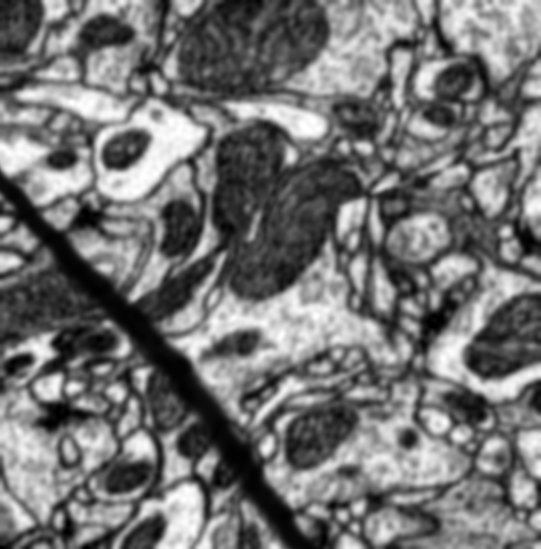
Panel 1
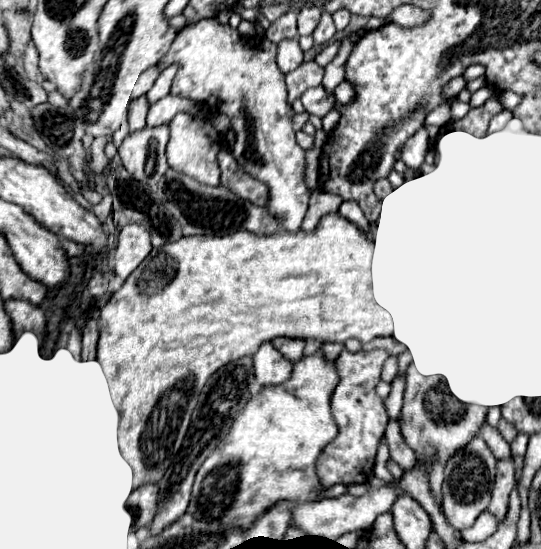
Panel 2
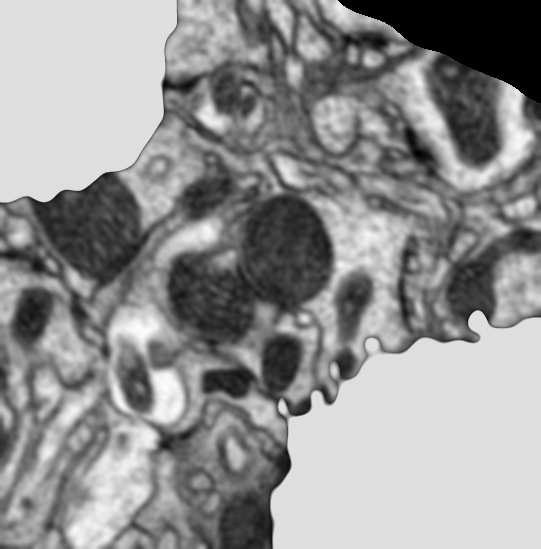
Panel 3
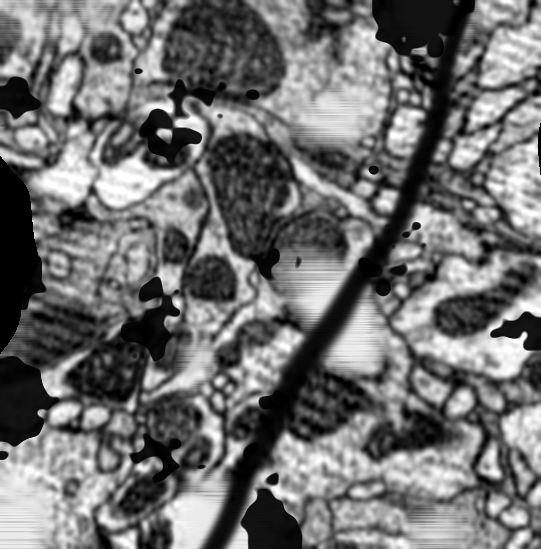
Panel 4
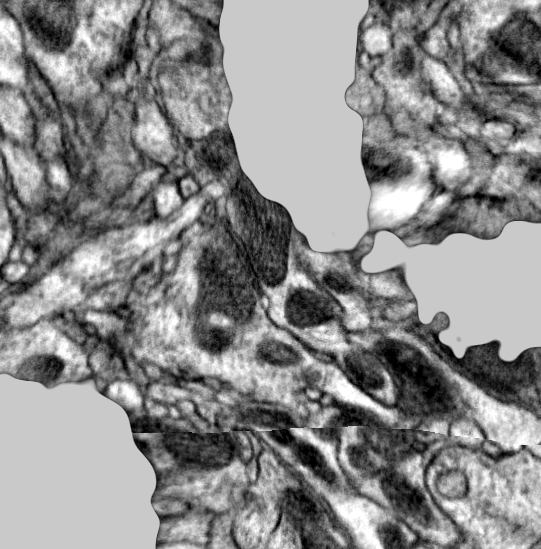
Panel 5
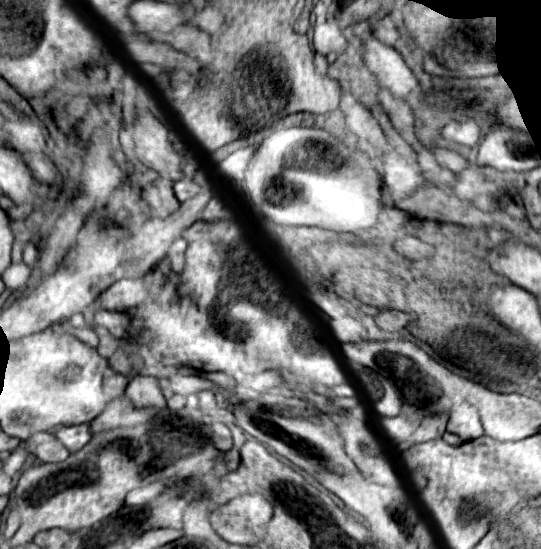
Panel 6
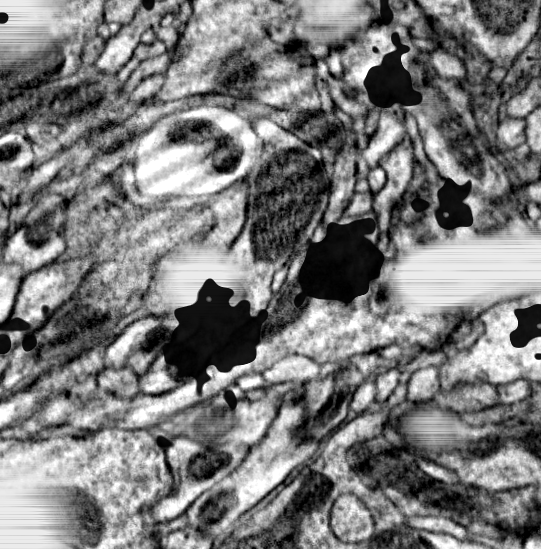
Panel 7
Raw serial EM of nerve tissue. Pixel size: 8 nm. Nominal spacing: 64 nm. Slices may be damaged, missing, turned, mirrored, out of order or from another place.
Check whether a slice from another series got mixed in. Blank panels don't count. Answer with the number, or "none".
2

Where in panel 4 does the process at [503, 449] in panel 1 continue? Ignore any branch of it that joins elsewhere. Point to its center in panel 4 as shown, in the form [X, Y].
[486, 465]

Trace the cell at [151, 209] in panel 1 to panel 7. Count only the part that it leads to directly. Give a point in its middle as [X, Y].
[229, 206]

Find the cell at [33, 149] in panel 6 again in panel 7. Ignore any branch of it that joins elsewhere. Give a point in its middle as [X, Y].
[532, 96]

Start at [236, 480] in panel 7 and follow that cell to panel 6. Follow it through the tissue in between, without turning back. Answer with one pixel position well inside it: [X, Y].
[393, 514]

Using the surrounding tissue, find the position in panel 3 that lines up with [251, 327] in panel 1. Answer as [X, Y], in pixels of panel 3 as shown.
[346, 288]

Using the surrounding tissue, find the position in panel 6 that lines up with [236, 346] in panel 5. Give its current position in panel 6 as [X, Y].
[263, 337]

